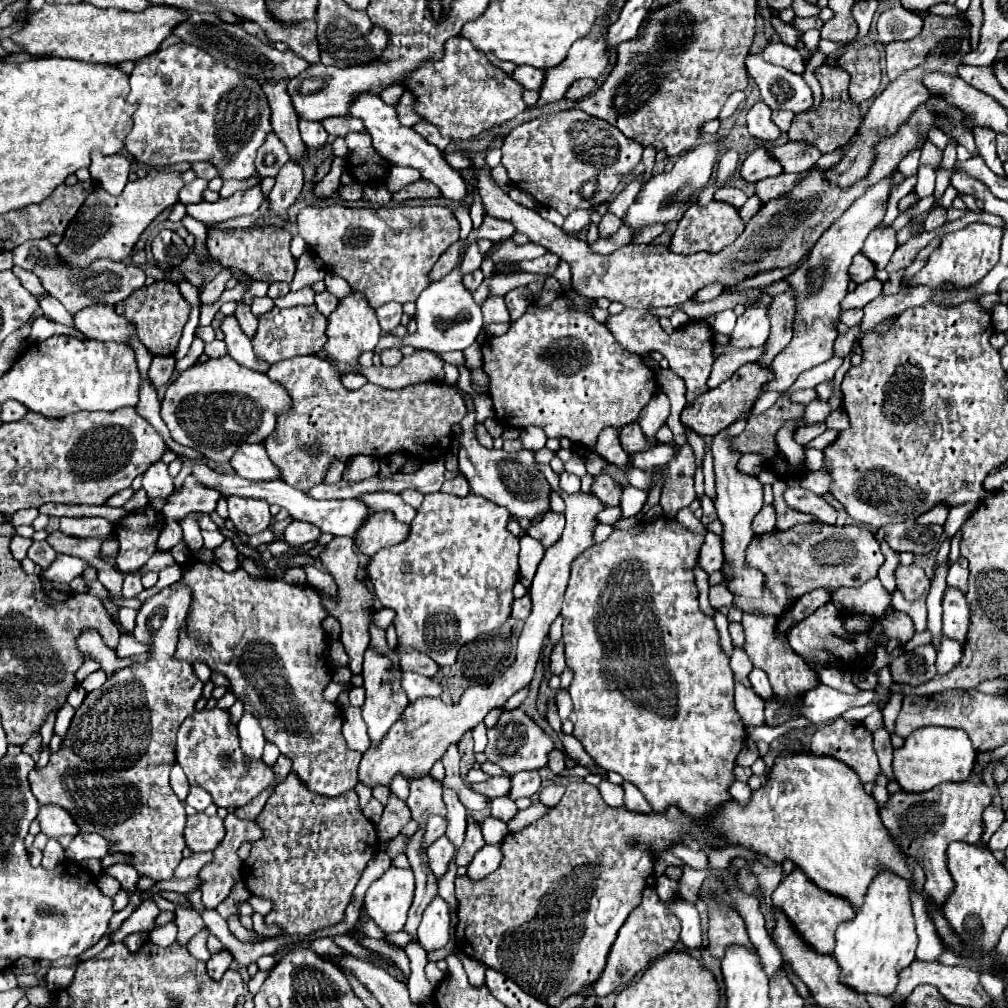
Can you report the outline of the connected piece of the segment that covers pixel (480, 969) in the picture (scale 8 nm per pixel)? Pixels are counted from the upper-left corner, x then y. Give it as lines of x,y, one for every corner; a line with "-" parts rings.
459,953
459,957
463,957
463,965
467,967
467,975
469,975
469,983
473,987
483,987
485,985
485,965
475,961
475,959
469,959
465,955

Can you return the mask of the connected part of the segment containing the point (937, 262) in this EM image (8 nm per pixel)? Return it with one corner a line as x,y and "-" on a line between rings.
971,223
961,231
945,235
941,245
929,255
927,265
909,279
909,287
927,285
933,291
941,291
945,283
951,283
955,289
971,289
999,261
1001,235
1003,235
1001,227
991,227
985,223

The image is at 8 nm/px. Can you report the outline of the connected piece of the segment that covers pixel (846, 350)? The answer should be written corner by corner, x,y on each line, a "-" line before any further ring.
857,325
857,327
849,329
845,335
839,335
839,337
835,339
835,357
841,357
841,359
849,357
851,347
853,347
853,341
855,341
855,337
857,337
859,331
861,331
861,329
859,329
859,325

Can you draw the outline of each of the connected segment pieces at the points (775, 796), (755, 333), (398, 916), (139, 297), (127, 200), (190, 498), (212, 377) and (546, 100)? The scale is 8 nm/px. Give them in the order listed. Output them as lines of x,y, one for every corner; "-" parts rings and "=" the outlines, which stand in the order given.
811,753
781,755
769,771
765,785
759,791
753,791
751,801
745,807
735,801
723,805
723,809
719,809
719,817
711,819
711,831
727,841
753,849
759,855
767,855
775,863
783,863
785,859
793,861
809,877
809,881
827,893
831,891
837,897
845,897
851,901
855,911
863,905
867,887
881,869
907,879
911,885
915,883
907,857
891,841
891,835
879,817
879,805
863,791
859,777
833,757
815,757
=
763,295
755,307
745,309
745,315
737,319
737,325
729,335
727,345
735,349
763,347
769,337
769,317
767,317
769,305
771,305
771,297
=
391,867
379,881
369,887
365,895
365,911
383,933
403,931
414,891
415,878
412,870
=
157,281
155,285
133,291
125,301
119,301
115,309
119,315
127,317
127,321
135,325
141,343
153,355
173,355
175,353
177,343
183,335
183,327
189,319
189,311
191,311
189,303
179,293
179,287
167,281
=
151,169
143,179
129,181
127,187
119,197
109,195
105,189
95,189
85,203
81,205
81,211
75,215
75,219
69,223
63,241
57,245
59,255
63,261
75,267
87,267
89,263
97,259
113,259
113,261
125,261
135,243
139,241
141,233
147,229
147,225
167,207
177,203
177,195
183,187
183,179
179,171
159,171
=
187,477
179,489
169,497
165,505
165,515
167,519
183,519
185,515
193,511
201,513
211,513
217,507
217,501
223,495
215,489
207,489
203,483
195,481
195,477
=
229,355
195,363
183,371
165,393
161,403
161,417
165,419
171,437
191,447
215,463
225,463
243,443
263,443
273,433
279,413
291,407
287,391
273,383
265,373
257,373
237,365
=
601,23
595,25
591,35
573,43
563,63
547,69
547,77
543,81
543,89
539,89
539,99
535,107
545,107
553,101
563,99
567,89
575,81
583,77
597,79
605,71
607,59
609,59
609,51
605,47
607,35
603,37
599,29
601,29

